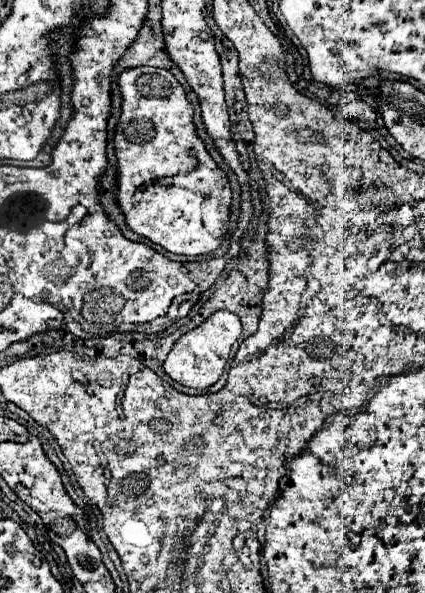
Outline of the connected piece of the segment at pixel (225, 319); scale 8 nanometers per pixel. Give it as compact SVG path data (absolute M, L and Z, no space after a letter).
M216 310L200 326L186 332L184 336L180 336L180 340L172 346L172 350L164 362L166 374L184 386L192 386L192 388L212 386L224 372L226 360L230 356L230 348L240 338L240 334L242 334L240 316L230 310Z

